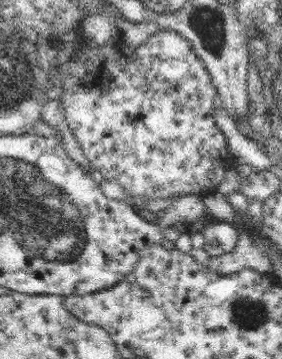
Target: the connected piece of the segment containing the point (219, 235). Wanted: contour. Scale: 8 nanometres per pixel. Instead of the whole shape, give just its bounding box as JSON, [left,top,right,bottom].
[202,222,240,256]

